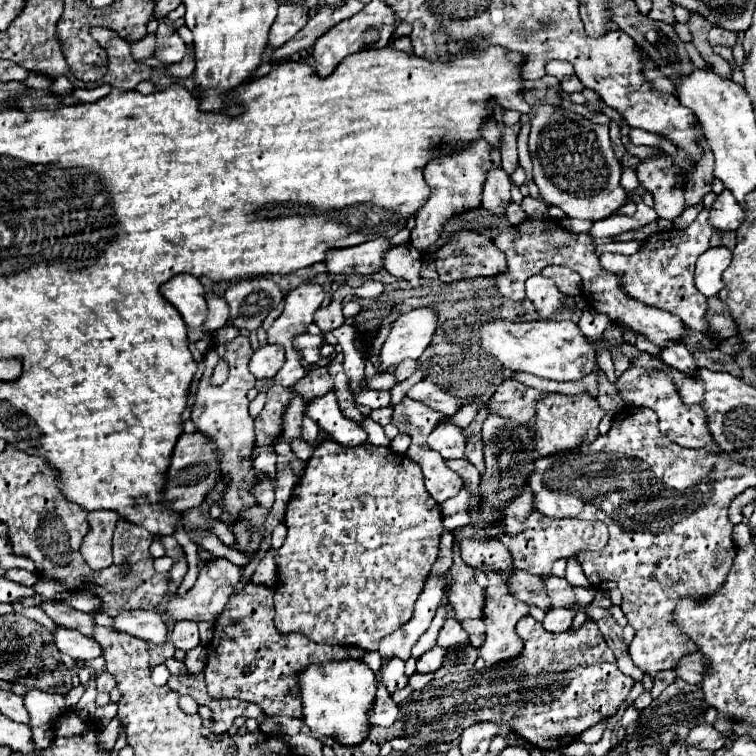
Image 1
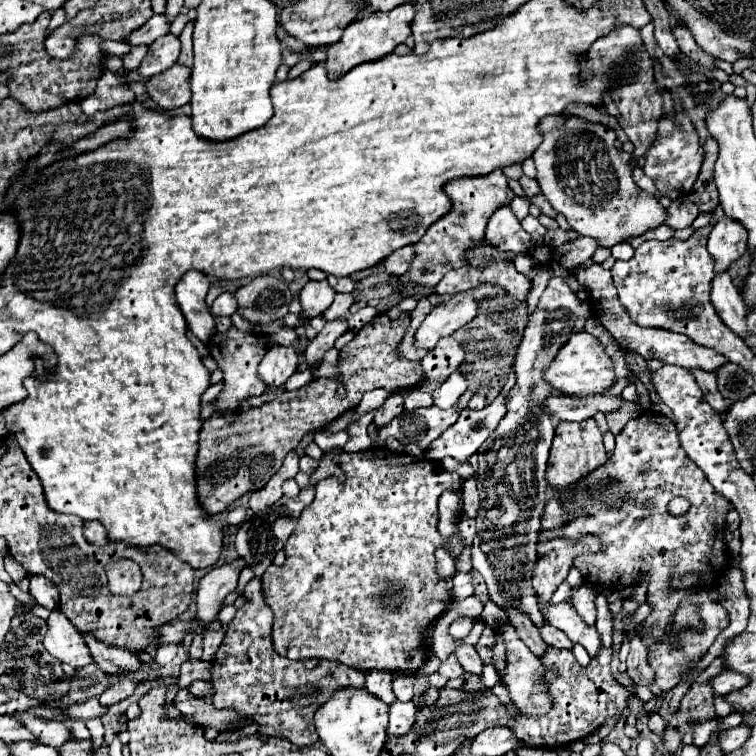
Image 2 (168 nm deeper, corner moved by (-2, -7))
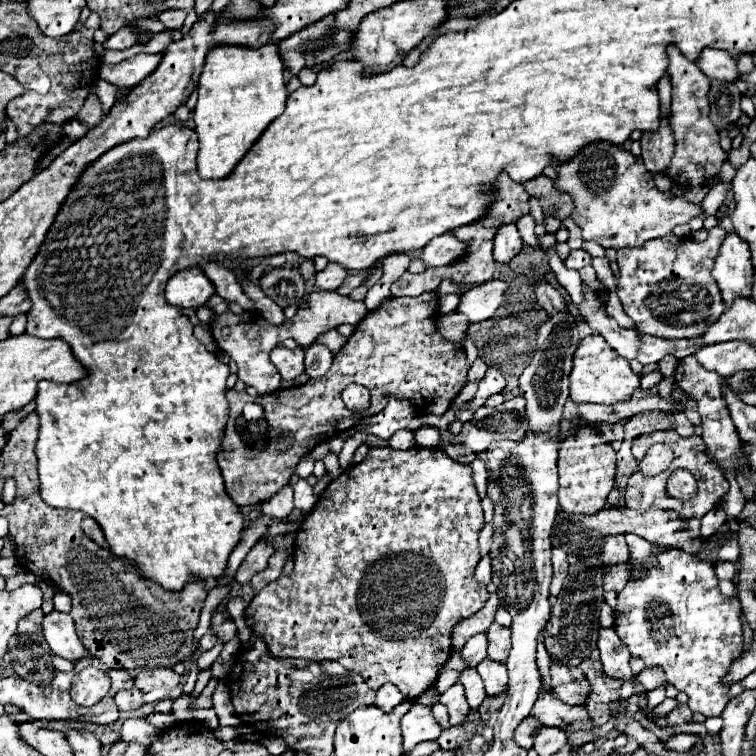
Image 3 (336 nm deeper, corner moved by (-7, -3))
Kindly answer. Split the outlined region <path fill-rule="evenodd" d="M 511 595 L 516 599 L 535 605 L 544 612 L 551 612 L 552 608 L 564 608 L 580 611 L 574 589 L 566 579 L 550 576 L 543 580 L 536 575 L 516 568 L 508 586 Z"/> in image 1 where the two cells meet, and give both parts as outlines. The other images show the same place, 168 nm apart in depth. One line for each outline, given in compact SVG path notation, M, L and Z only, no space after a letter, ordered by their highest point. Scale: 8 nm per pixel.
M516 568L509 580L508 588L511 595L528 606L535 605L544 612L551 612L552 608L555 608L546 590L545 580L536 575Z
M550 576L549 579L545 580L545 587L555 608L570 609L575 610L575 612L582 609L578 605L574 589L566 579Z

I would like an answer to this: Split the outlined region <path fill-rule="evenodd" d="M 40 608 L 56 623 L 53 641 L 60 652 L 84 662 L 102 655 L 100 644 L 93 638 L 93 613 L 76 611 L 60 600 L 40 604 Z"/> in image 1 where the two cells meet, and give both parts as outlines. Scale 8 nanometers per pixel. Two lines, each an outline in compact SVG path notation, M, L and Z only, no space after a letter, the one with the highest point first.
M51 600L40 604L40 608L48 614L47 616L56 623L56 626L60 625L67 629L80 631L85 637L93 638L95 632L93 613L76 611L60 600Z
M56 626L53 641L56 648L78 661L90 661L102 655L100 644L94 638L85 637L80 631Z

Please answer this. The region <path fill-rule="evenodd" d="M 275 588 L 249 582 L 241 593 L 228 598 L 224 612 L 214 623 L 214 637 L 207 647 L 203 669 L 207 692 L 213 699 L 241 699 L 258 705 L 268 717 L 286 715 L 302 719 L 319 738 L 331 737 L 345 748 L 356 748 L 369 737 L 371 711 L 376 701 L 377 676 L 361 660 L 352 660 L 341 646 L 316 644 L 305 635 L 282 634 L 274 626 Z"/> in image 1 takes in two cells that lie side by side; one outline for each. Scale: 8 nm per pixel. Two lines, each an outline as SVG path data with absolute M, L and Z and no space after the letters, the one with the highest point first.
M249 582L241 593L228 598L224 612L214 623L214 637L207 647L207 660L203 669L207 692L213 699L241 699L258 705L268 717L286 715L304 720L302 697L297 676L311 665L327 664L327 661L351 660L346 648L316 644L305 635L282 634L274 626L275 588Z
M361 660L327 661L327 664L311 665L297 676L302 697L304 720L303 723L310 727L313 735L319 738L331 737L345 748L356 748L363 744L369 737L372 728L371 711L376 701L377 676L370 666Z

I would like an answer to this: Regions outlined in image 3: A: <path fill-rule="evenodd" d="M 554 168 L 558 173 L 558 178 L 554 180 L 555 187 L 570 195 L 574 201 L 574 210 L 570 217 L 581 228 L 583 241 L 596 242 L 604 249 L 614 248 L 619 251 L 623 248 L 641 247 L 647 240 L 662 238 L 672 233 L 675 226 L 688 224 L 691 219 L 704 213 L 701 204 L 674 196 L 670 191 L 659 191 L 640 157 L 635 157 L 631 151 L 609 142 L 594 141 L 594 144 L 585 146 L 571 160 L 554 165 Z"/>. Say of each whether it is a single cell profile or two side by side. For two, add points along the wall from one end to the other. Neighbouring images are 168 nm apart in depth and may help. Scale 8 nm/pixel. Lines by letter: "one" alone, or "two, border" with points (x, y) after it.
A: one

